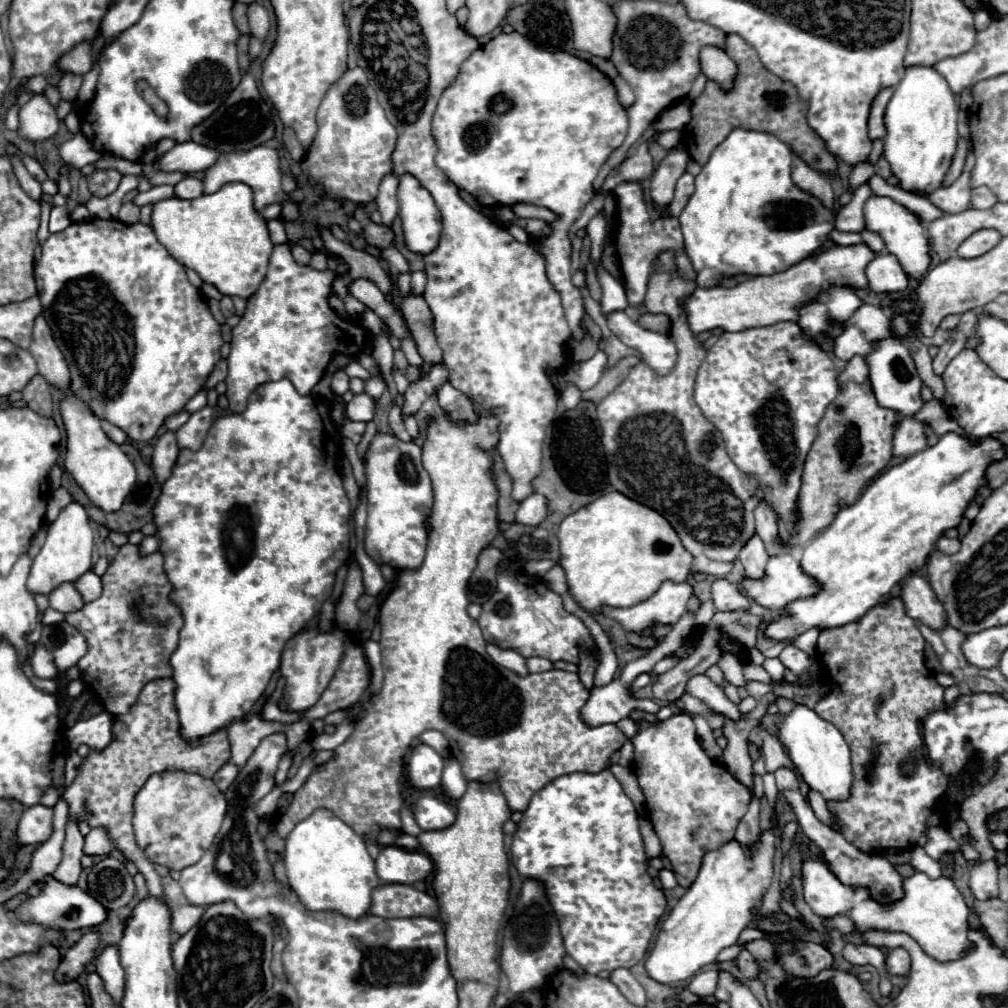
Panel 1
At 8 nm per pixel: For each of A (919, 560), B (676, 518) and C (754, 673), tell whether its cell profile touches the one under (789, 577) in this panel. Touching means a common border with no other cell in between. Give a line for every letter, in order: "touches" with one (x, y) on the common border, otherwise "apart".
A: touches (812, 578)
B: apart
C: apart

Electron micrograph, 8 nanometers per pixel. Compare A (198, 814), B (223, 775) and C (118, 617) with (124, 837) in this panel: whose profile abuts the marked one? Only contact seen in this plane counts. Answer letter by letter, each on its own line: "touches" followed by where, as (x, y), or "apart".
A: touches (133, 811)
B: touches (219, 769)
C: touches (139, 693)

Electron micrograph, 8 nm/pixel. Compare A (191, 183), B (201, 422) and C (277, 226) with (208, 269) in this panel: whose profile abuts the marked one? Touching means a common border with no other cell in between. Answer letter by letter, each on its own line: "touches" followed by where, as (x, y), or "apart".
A: touches (187, 199)
B: apart
C: touches (269, 234)

